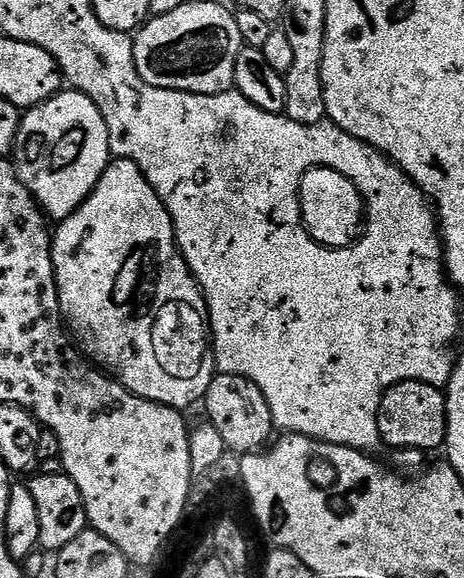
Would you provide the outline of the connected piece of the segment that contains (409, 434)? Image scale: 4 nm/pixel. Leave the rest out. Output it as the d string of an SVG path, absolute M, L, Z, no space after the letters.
M407 380L395 384L382 397L375 420L376 436L393 451L421 450L433 453L446 444L448 411L446 394L436 385Z

